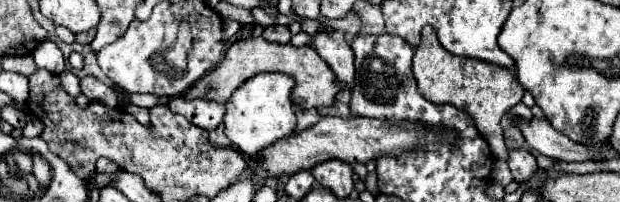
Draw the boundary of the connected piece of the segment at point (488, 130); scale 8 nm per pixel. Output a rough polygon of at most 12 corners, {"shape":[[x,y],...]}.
{"shape":[[429,25],[415,49],[419,93],[473,117],[499,161],[499,121],[525,89],[511,69],[445,51]]}

